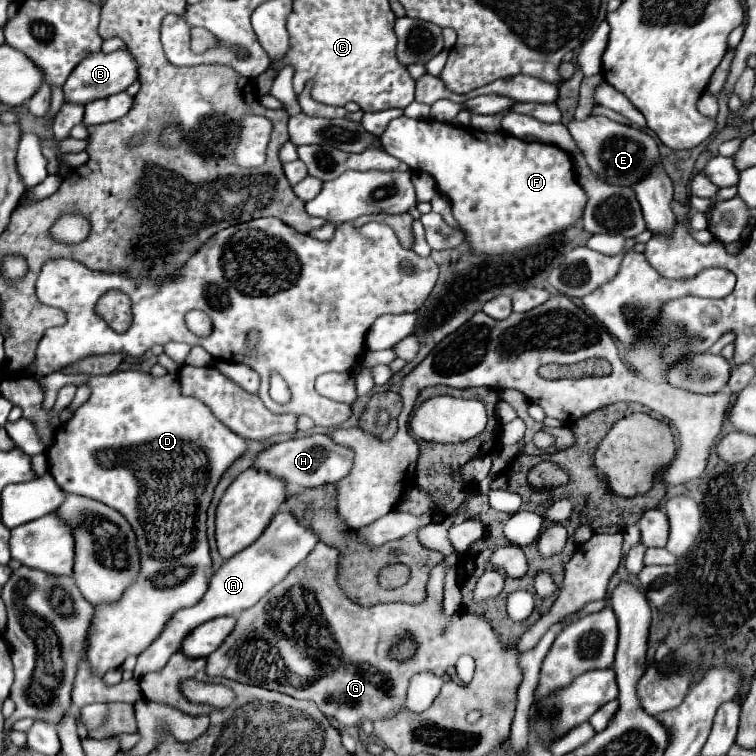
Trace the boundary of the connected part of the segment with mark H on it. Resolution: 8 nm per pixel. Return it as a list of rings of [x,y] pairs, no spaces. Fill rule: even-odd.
[[[313,434],[307,438],[295,438],[287,442],[279,442],[265,452],[261,452],[253,464],[253,468],[267,470],[287,484],[293,484],[293,494],[305,488],[317,488],[323,484],[337,484],[353,466],[353,450],[341,444],[335,444],[327,434]]]

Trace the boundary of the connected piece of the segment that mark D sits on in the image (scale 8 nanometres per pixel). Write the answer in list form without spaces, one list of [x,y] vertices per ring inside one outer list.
[[[125,370],[125,372],[111,372],[111,374],[105,374],[105,376],[91,376],[89,378],[89,386],[91,386],[91,398],[83,406],[79,406],[75,410],[73,418],[67,424],[57,428],[55,444],[47,450],[47,462],[49,462],[49,472],[53,474],[55,482],[65,492],[87,496],[87,498],[93,498],[97,502],[103,502],[103,504],[115,508],[117,512],[121,512],[127,518],[127,522],[133,526],[133,530],[137,534],[137,546],[139,546],[139,552],[141,552],[141,574],[139,574],[137,582],[131,588],[125,590],[125,594],[123,594],[123,598],[119,602],[97,606],[95,608],[95,618],[91,622],[93,634],[91,634],[91,646],[89,646],[89,662],[91,662],[93,672],[103,676],[107,670],[119,668],[127,656],[139,656],[145,648],[149,648],[151,642],[159,638],[159,634],[163,632],[163,628],[169,624],[169,620],[173,618],[173,614],[177,610],[195,606],[203,598],[203,594],[207,592],[209,578],[211,578],[211,568],[213,568],[211,554],[209,554],[209,542],[207,542],[207,508],[211,504],[213,490],[219,484],[221,476],[229,470],[229,466],[237,458],[241,458],[245,454],[247,444],[245,444],[245,440],[241,436],[237,436],[225,424],[221,424],[211,414],[209,406],[205,406],[197,398],[185,398],[183,394],[179,394],[179,382],[177,382],[176,374],[167,373],[163,378],[151,378],[147,382],[147,372]]]

